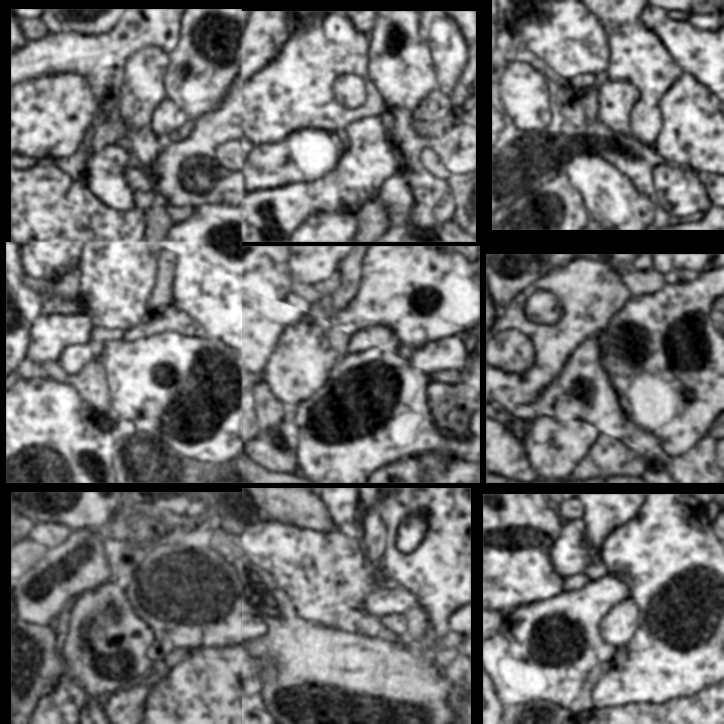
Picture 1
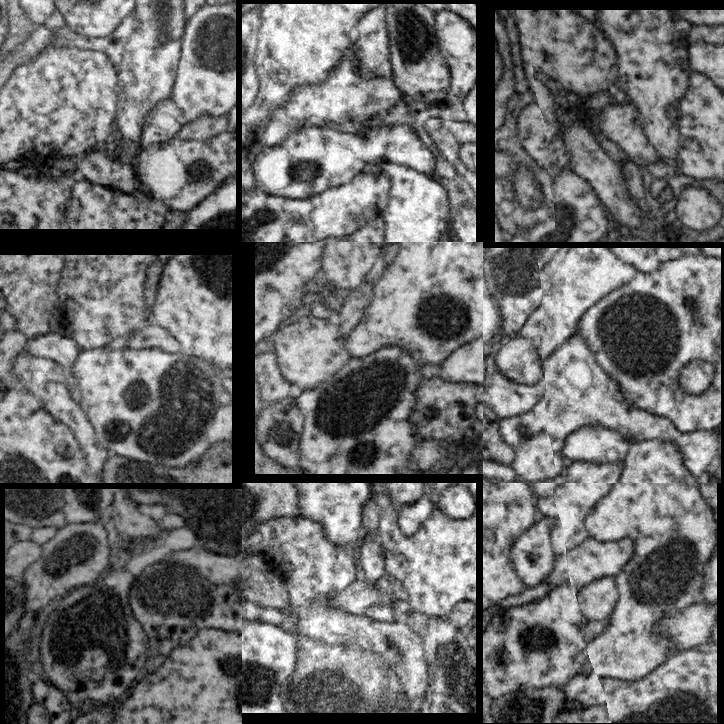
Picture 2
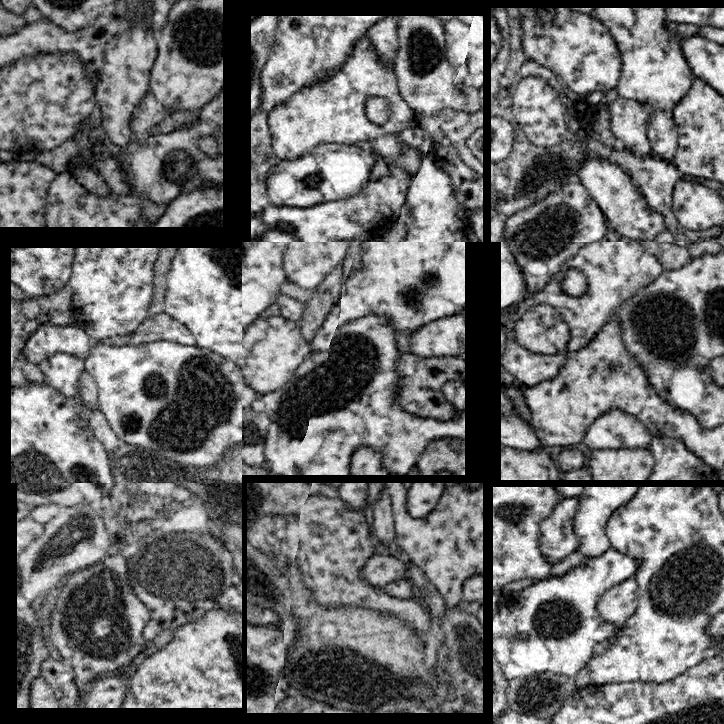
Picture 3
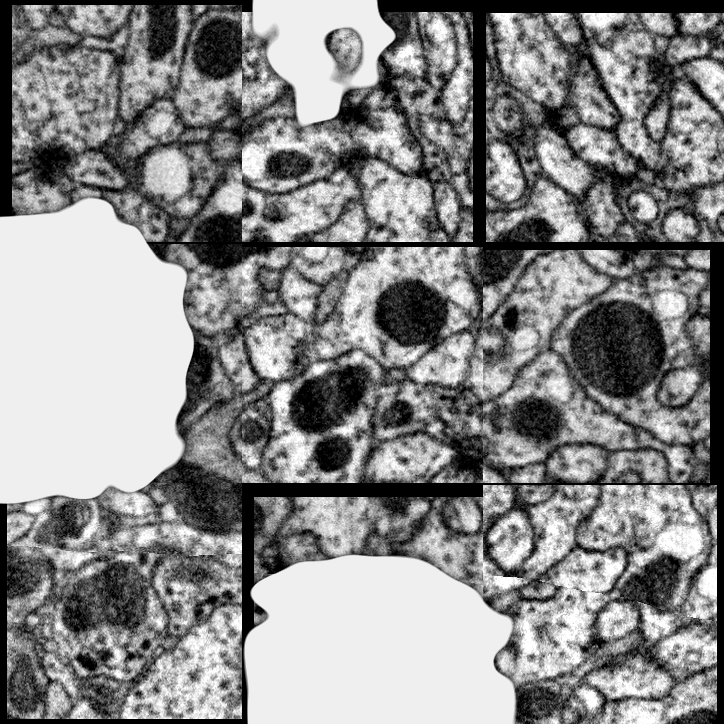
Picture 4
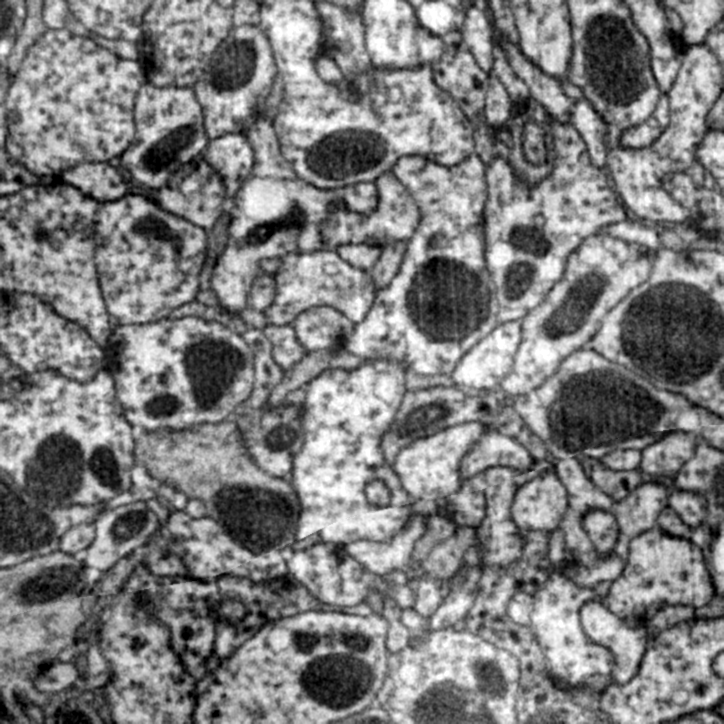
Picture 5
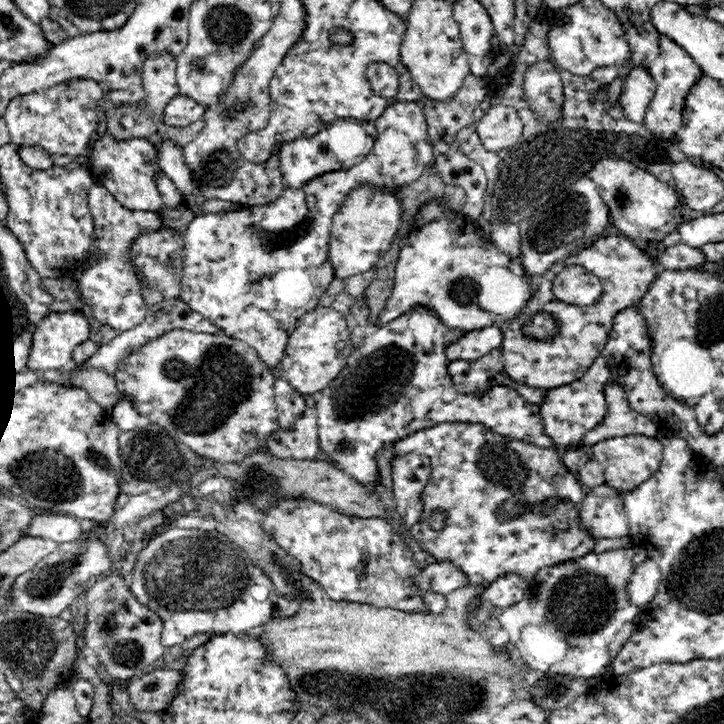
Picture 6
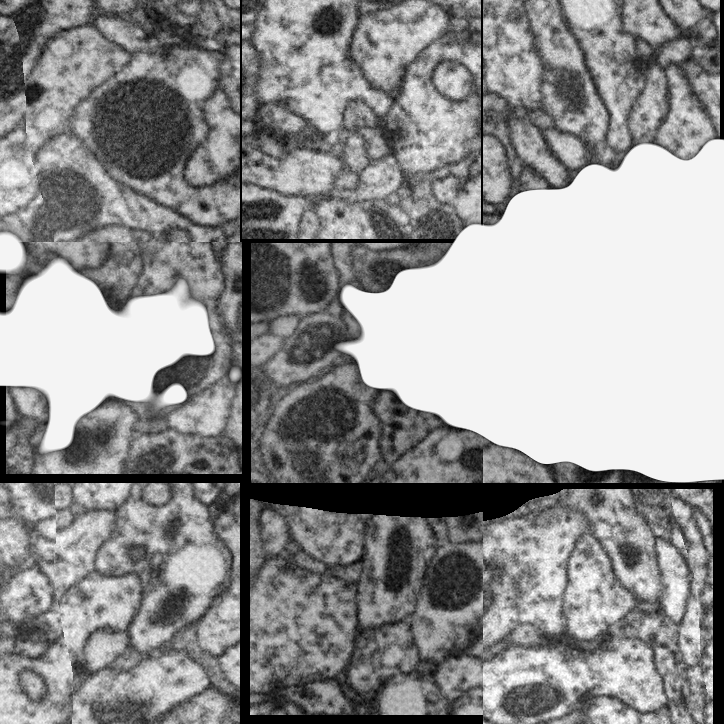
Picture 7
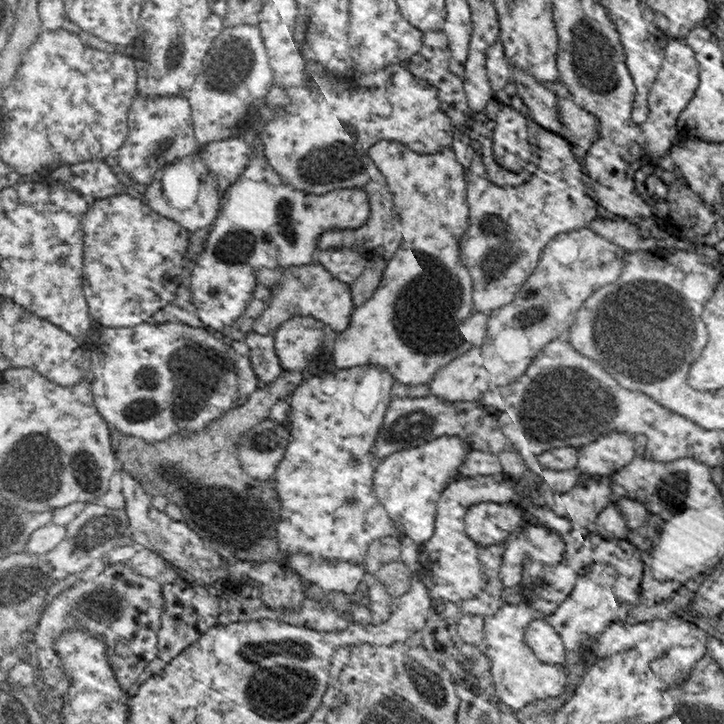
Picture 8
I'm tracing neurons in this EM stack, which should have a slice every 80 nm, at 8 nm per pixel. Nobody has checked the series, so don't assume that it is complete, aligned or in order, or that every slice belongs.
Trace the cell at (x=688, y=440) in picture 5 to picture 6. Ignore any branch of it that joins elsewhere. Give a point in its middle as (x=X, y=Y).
(x=620, y=421)

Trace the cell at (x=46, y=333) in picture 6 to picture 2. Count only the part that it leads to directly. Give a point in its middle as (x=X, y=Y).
(x=63, y=350)

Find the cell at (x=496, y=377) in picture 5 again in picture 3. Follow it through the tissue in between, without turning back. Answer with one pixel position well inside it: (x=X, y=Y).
(x=450, y=336)

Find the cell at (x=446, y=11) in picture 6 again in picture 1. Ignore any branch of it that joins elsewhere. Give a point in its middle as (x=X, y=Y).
(x=402, y=67)

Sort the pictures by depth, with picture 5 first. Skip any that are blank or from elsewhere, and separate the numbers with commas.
5, 8, 7, 4, 2, 3, 1, 6

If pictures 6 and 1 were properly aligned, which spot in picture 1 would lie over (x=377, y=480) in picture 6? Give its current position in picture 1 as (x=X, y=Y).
(x=347, y=499)

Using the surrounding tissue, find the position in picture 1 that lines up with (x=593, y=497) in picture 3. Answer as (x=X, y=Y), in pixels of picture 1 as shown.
(x=593, y=521)

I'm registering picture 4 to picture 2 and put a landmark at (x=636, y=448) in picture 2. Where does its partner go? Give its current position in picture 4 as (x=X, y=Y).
(x=613, y=461)

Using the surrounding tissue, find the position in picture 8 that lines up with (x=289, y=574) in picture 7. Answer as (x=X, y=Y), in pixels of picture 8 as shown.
(x=64, y=54)

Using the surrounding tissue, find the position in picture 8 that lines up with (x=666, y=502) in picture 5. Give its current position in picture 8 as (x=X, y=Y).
(x=607, y=503)

